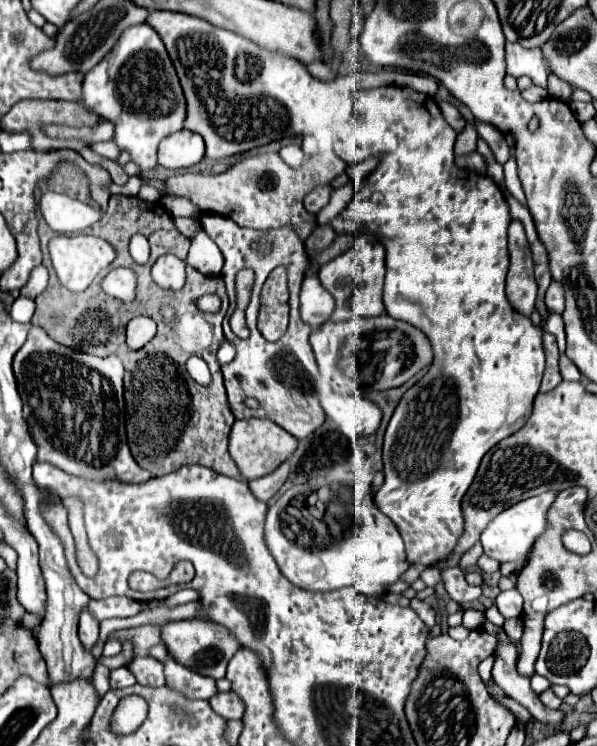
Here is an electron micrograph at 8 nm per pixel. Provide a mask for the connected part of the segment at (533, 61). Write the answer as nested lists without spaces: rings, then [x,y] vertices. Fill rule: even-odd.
[[[507,43],[505,61],[507,61],[507,75],[513,77],[527,75],[533,79],[533,83],[541,87],[547,85],[547,71],[541,49],[525,49],[519,43]]]

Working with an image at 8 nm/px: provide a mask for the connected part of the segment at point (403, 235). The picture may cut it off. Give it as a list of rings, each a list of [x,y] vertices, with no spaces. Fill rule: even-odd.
[[[387,85],[387,87],[377,87],[377,89],[359,89],[353,93],[353,119],[355,125],[353,129],[347,129],[347,135],[343,137],[341,145],[337,147],[337,155],[341,159],[345,159],[349,165],[361,163],[369,157],[369,155],[377,155],[383,153],[383,161],[379,163],[379,167],[363,181],[363,185],[357,189],[353,201],[349,203],[349,207],[339,213],[333,221],[331,227],[337,233],[373,233],[377,235],[377,239],[383,243],[387,255],[385,258],[386,274],[385,287],[383,287],[383,303],[387,313],[393,319],[401,319],[407,323],[413,323],[417,329],[425,331],[425,335],[429,335],[431,343],[433,343],[433,369],[427,371],[427,375],[423,375],[421,381],[417,381],[399,401],[389,427],[385,431],[385,445],[383,445],[383,465],[385,465],[385,483],[381,485],[381,489],[375,493],[375,503],[377,507],[397,525],[403,541],[405,541],[405,549],[407,549],[407,561],[411,565],[435,565],[443,559],[449,557],[449,553],[453,551],[453,547],[457,545],[459,537],[463,535],[463,513],[461,513],[461,499],[465,495],[465,491],[469,489],[469,485],[473,483],[473,477],[477,473],[477,467],[483,459],[483,455],[497,445],[501,439],[513,435],[515,431],[519,431],[525,421],[529,419],[531,411],[533,411],[533,399],[539,391],[539,383],[543,377],[543,369],[545,369],[545,349],[543,349],[543,339],[541,339],[541,325],[533,325],[531,317],[521,315],[517,309],[513,309],[513,305],[509,303],[507,295],[505,295],[505,277],[509,271],[509,251],[507,251],[507,227],[511,221],[509,215],[509,205],[505,201],[503,191],[497,187],[497,183],[487,177],[487,175],[479,175],[473,171],[465,171],[465,169],[457,169],[454,163],[454,144],[457,133],[455,129],[443,119],[437,103],[433,97],[417,93],[413,89],[407,87],[395,87],[395,85]]]

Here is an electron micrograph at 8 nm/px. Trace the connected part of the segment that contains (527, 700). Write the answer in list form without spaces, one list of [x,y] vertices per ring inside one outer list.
[[[485,621],[483,623],[485,631],[489,635],[497,635],[497,647],[495,647],[495,663],[493,663],[493,681],[517,703],[521,703],[535,721],[543,723],[543,725],[551,725],[551,727],[561,727],[565,721],[565,713],[563,711],[553,711],[547,709],[539,697],[533,693],[529,679],[521,677],[517,673],[517,649],[515,645],[509,641],[509,637],[505,635],[503,629],[499,629],[497,625]]]

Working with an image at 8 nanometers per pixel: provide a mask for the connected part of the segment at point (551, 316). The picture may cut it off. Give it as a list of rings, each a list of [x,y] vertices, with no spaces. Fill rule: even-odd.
[[[547,311],[547,317],[545,317],[545,331],[549,331],[551,335],[557,337],[557,343],[559,343],[559,351],[563,353],[565,351],[565,327],[563,327],[563,317],[561,313],[555,313],[555,311]]]

